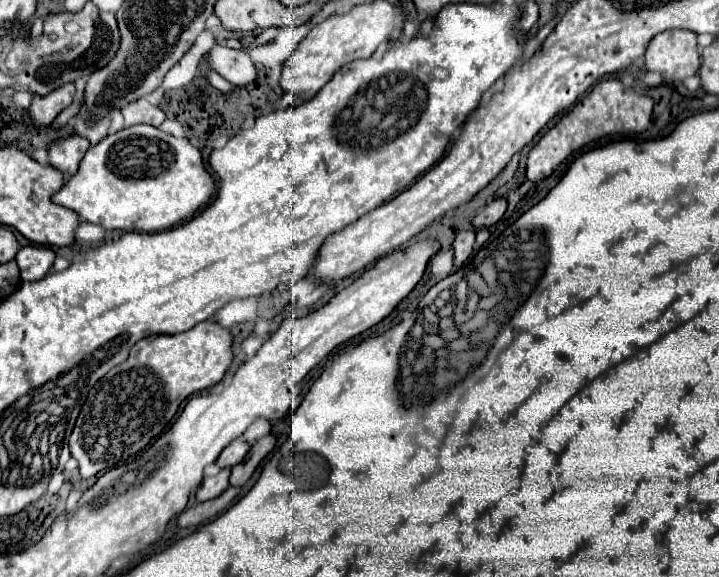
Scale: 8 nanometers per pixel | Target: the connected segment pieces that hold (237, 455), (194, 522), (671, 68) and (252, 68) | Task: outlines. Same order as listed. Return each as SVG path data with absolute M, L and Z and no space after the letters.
M236 439L236 441L232 441L232 443L220 453L220 457L216 459L216 465L218 465L220 469L224 469L224 467L234 467L234 465L238 465L238 463L246 457L246 453L248 453L248 443L242 441L242 439Z
M228 487L220 497L212 499L212 501L204 501L198 503L194 507L188 507L186 511L182 511L176 519L178 527L198 527L206 521L210 521L212 517L216 517L218 513L222 513L224 509L228 509L232 505L232 501L236 499L236 495L240 493L240 489L236 487Z
M664 31L646 49L646 69L656 71L664 81L684 81L700 69L696 35L692 31Z
M214 45L208 51L206 63L212 71L222 75L232 85L248 85L256 81L258 69L244 49L228 49L226 45Z

